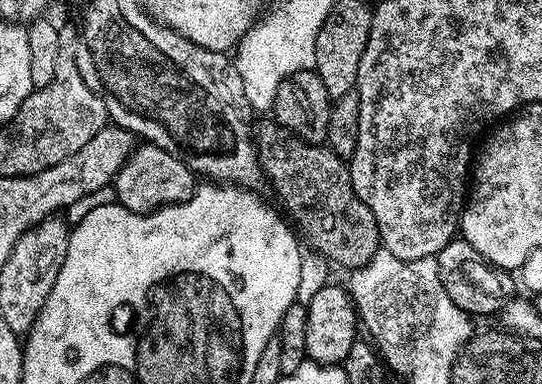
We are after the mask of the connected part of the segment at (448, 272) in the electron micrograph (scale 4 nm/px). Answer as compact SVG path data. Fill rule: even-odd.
M456 239L445 243L445 247L441 247L441 251L434 257L437 267L440 268L441 282L446 294L449 295L449 299L453 299L453 303L457 303L457 307L461 307L465 315L471 313L476 313L479 317L487 317L490 313L491 316L498 315L516 292L514 291L515 285L517 289L516 278L514 281L511 278L514 276L510 272L496 269L491 262L483 258L481 251L477 251L477 247L473 247L468 241Z

